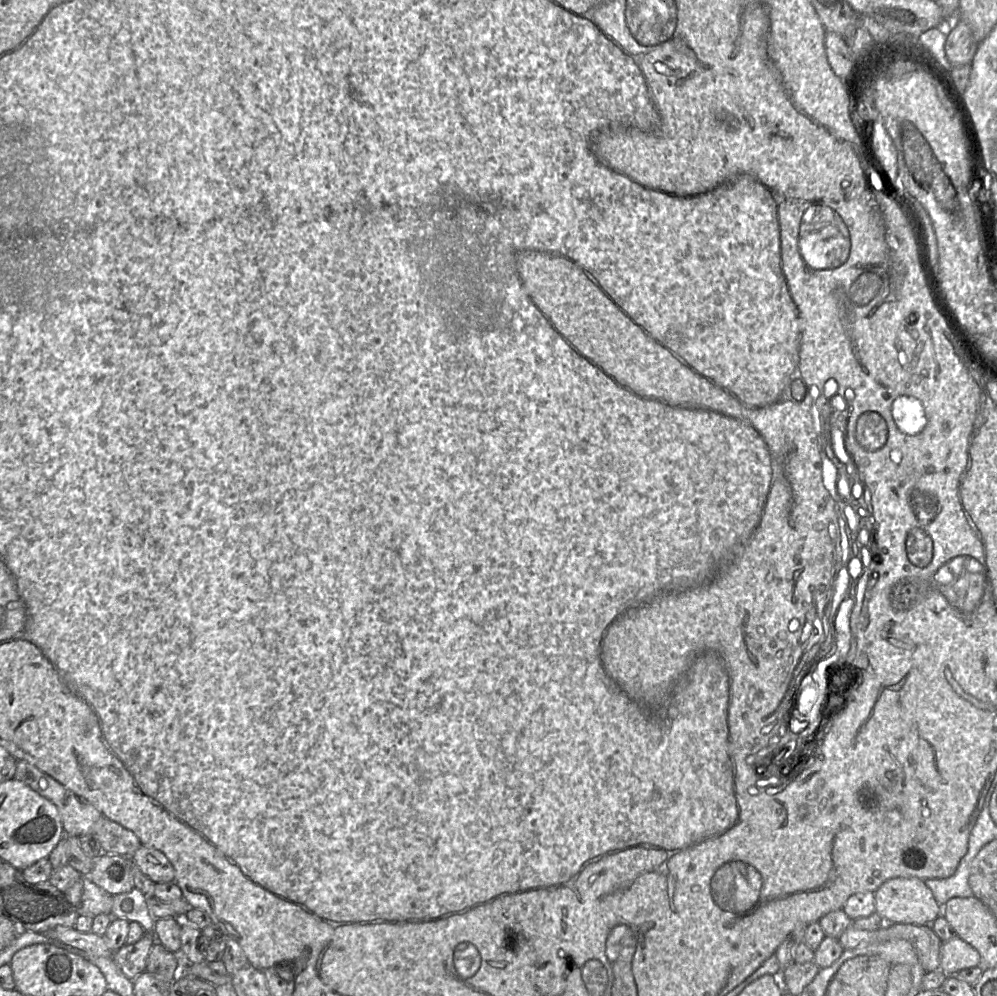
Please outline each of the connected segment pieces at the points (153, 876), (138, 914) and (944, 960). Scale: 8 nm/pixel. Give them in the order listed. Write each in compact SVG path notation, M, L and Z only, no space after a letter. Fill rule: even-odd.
M141 845L132 855L135 865L155 883L172 882L174 868L167 856L158 849Z
M136 887L126 893L113 895L111 910L112 918L125 919L129 922L138 922L145 933L153 933L155 920L150 914L147 897Z
M959 937L942 943L939 969L946 976L954 976L960 970L980 964L981 957L978 951Z

